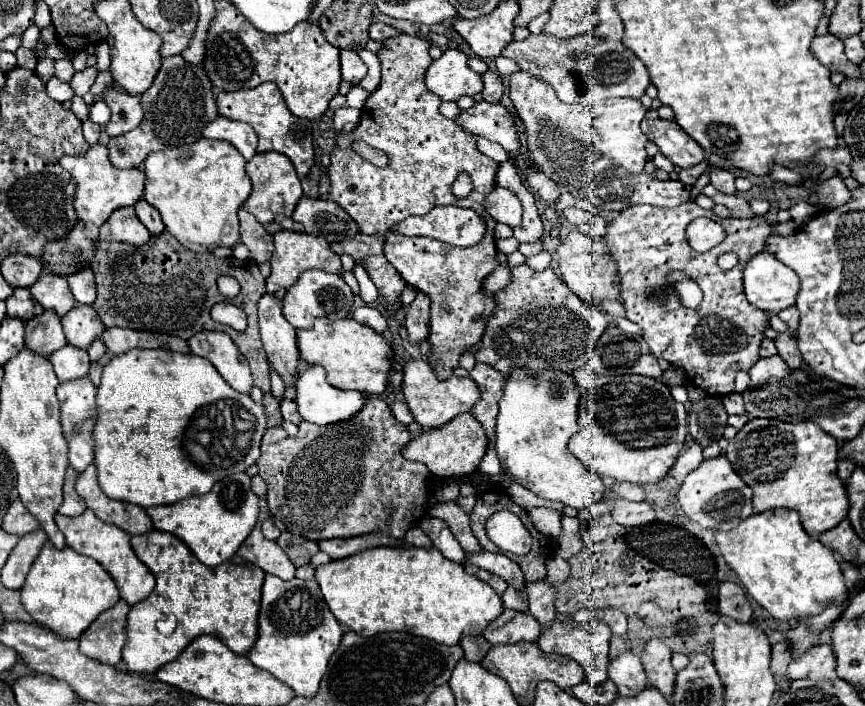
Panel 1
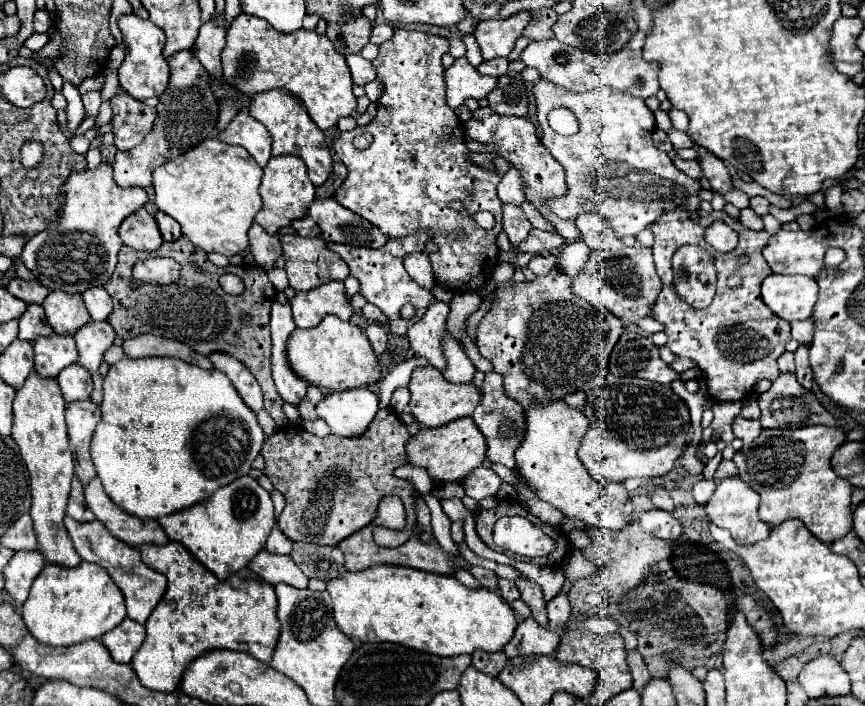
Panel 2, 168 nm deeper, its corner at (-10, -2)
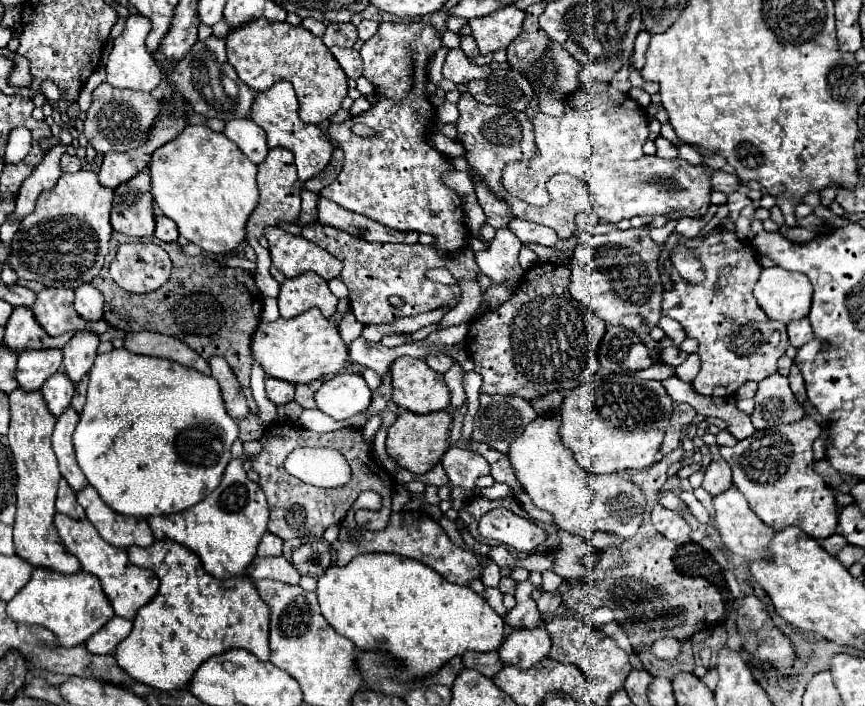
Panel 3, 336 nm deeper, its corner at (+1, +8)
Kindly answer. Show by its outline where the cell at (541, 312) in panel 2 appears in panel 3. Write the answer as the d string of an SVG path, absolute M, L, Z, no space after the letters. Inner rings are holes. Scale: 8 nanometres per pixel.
M559 263L543 265L539 271L537 267L525 271L523 275L523 287L505 303L501 303L497 309L489 309L469 323L469 335L467 335L467 349L473 357L475 371L483 377L481 393L487 395L519 395L525 401L533 401L537 397L543 397L551 391L571 391L577 385L589 381L599 371L599 361L595 357L599 341L605 335L605 321L601 321L593 309L583 307L579 301L575 301L567 289L569 285L569 267ZM547 299L553 301L555 311L547 311L541 307Z

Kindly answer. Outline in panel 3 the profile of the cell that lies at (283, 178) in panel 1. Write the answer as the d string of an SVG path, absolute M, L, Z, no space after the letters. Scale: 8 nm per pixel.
M283 147L269 149L265 161L261 165L257 165L257 187L259 187L259 203L247 219L247 241L253 249L259 247L257 239L263 235L263 229L267 225L277 225L281 221L295 223L299 217L299 209L301 209L299 193L301 193L303 183L297 177L295 155Z

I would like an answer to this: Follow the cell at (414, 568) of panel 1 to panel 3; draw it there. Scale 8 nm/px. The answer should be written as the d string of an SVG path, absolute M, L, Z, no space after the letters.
M357 555L345 567L333 565L317 579L317 597L323 617L339 635L351 639L359 649L389 649L409 665L413 677L437 671L451 657L463 655L463 651L499 649L505 637L503 617L481 595L465 585L449 583L427 565L401 555Z

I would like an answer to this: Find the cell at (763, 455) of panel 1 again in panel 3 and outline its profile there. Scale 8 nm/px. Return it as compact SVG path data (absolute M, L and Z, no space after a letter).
M803 417L797 423L755 431L735 447L721 447L723 459L733 469L733 483L745 495L751 511L775 531L797 525L813 539L825 539L837 531L835 489L813 469L811 447L819 435L821 425L811 417Z

